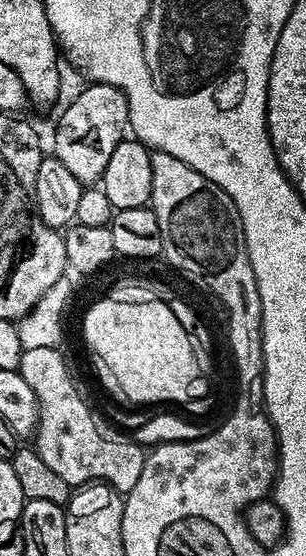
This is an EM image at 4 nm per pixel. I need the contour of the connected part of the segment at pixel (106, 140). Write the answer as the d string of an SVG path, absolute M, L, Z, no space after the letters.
M95 82L86 87L62 112L57 122L57 135L53 138L52 153L63 160L75 180L83 184L97 184L107 168L107 160L111 160L111 152L115 152L129 130L129 105L125 93L111 84Z

